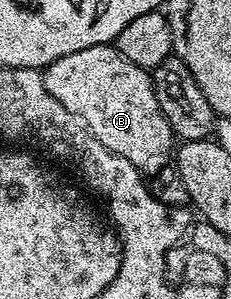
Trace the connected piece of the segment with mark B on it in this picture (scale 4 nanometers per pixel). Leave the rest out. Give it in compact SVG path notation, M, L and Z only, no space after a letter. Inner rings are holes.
M113 44L80 48L80 52L72 52L72 56L60 56L60 60L42 70L42 79L48 92L52 92L52 96L56 96L56 100L72 112L74 119L116 156L124 156L124 160L143 171L153 171L167 161L166 153L170 145L172 150L176 139L168 120L164 120L164 112L160 112L160 104L156 104L151 71L132 64L132 60L128 60L128 56L124 56Z

